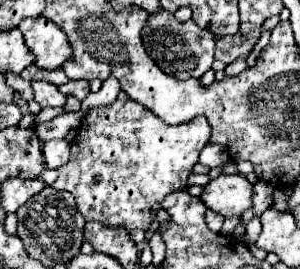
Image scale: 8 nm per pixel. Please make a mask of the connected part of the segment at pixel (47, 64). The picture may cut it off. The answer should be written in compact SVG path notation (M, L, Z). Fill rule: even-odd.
M27 18L19 24L19 30L25 36L29 50L37 56L35 66L43 70L55 70L73 58L73 50L65 40L65 32L57 24L45 18Z

